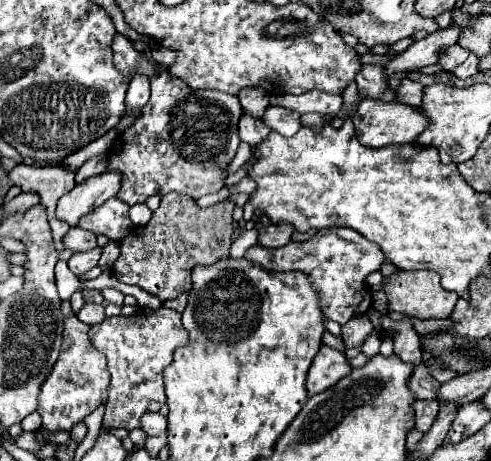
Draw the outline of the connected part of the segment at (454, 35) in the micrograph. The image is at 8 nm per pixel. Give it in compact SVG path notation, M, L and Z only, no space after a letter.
M449 25L447 29L437 29L435 33L429 33L425 39L413 43L407 51L399 53L397 59L393 59L391 63L387 63L387 77L391 77L397 71L413 71L425 65L433 65L439 59L439 53L449 47L455 45L461 37L461 29L457 29L457 25Z

